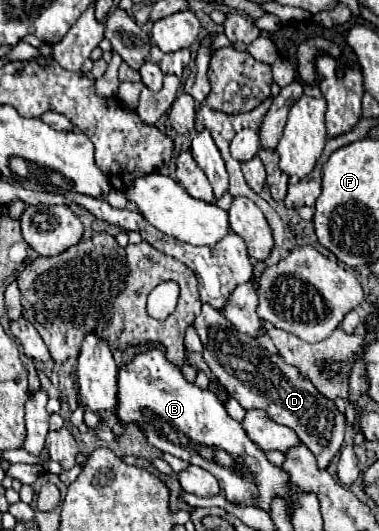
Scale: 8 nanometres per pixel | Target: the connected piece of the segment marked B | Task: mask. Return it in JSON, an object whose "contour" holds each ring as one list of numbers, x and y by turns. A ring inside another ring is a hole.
{"contour":[[159,345,137,353,129,363,125,363,117,373,117,387,115,415,119,423,123,427,135,423,145,433,149,445,211,471,217,477,227,501,235,505,257,503,265,511,269,511,275,495,283,495,289,501,291,489,287,473,271,465,265,453,249,441,241,423,227,415,221,401,211,391,189,383,181,367,171,363,165,349],[219,451,231,455,231,467,217,461]]}

